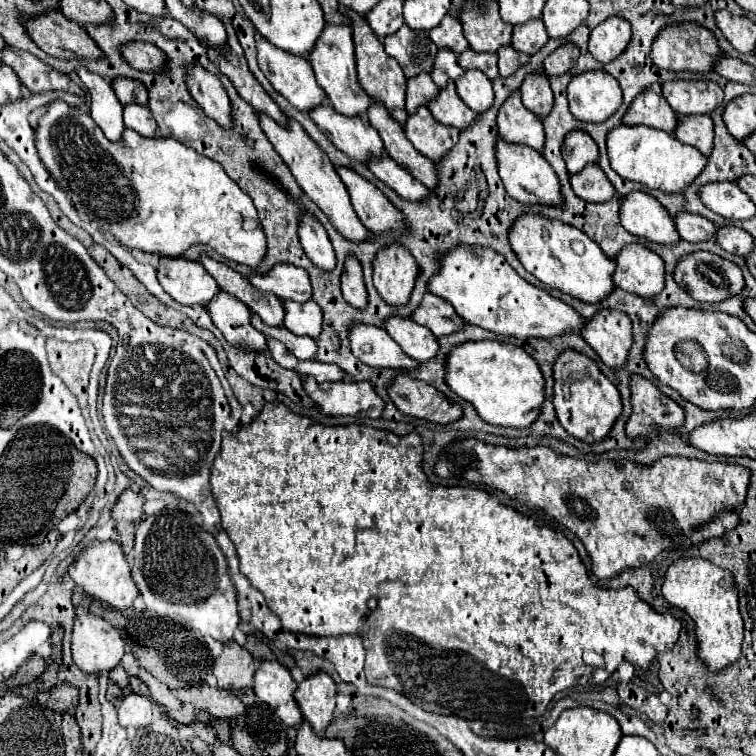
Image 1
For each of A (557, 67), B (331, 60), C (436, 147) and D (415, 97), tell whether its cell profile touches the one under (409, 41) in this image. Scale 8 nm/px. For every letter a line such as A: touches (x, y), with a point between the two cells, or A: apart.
A: apart
B: apart
C: apart
D: touches (419, 74)

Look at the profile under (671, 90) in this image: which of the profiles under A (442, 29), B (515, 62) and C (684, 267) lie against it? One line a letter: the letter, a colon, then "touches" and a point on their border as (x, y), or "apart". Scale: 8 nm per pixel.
A: apart
B: apart
C: apart

